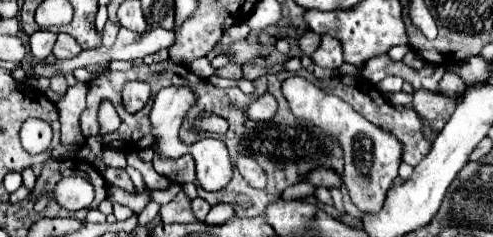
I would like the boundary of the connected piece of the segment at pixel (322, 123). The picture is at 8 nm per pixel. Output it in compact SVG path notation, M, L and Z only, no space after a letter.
M293 76L283 82L283 94L297 118L313 122L325 134L335 136L345 150L345 172L343 182L347 186L351 202L363 212L379 212L385 200L387 190L397 178L397 168L401 164L401 144L389 132L377 130L369 120L361 114L353 112L353 108L335 95L325 94L315 84L307 82L301 76Z

